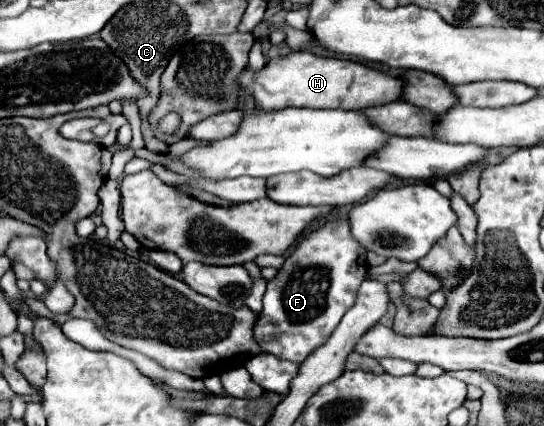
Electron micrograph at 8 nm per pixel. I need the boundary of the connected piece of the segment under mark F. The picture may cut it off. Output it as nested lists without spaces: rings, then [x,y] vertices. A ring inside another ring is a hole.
[[[328,221],[320,229],[304,233],[284,267],[268,281],[264,309],[254,325],[254,339],[260,351],[272,353],[278,359],[304,361],[326,343],[344,313],[354,305],[366,273],[366,251],[352,239],[346,221]]]

